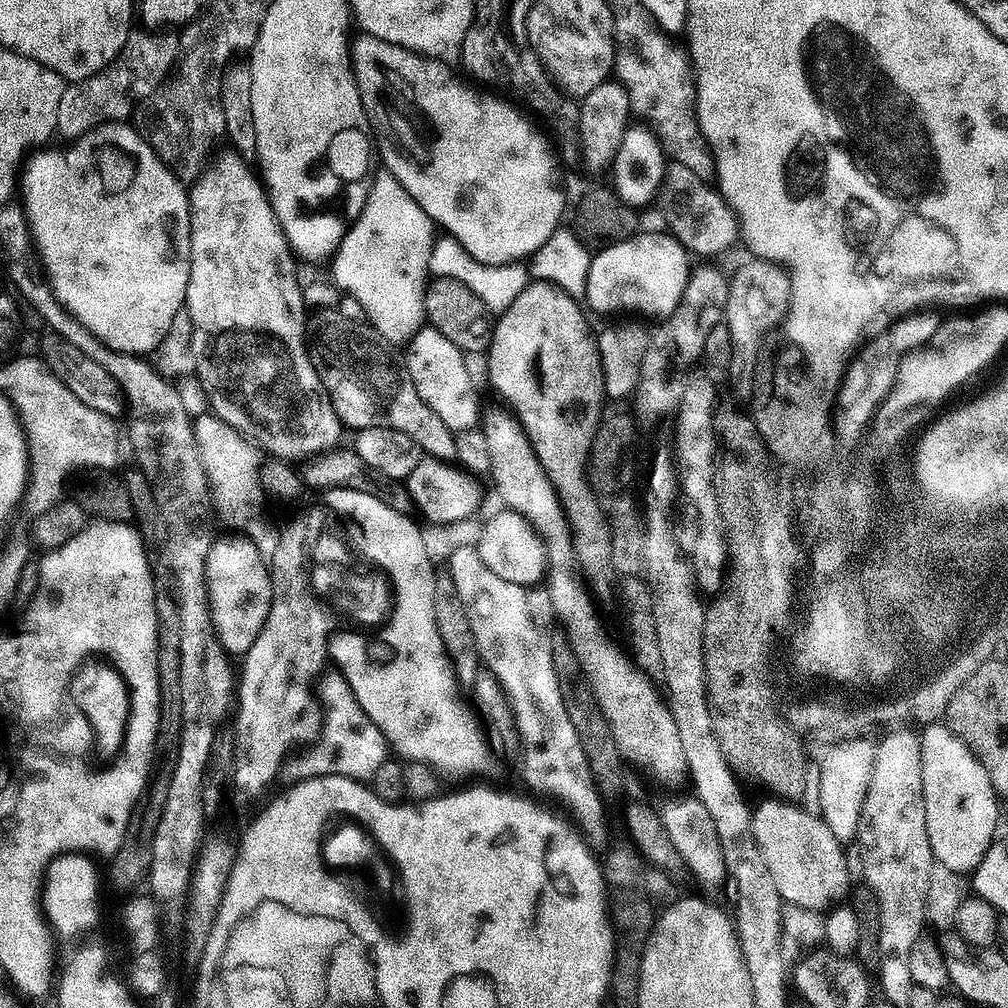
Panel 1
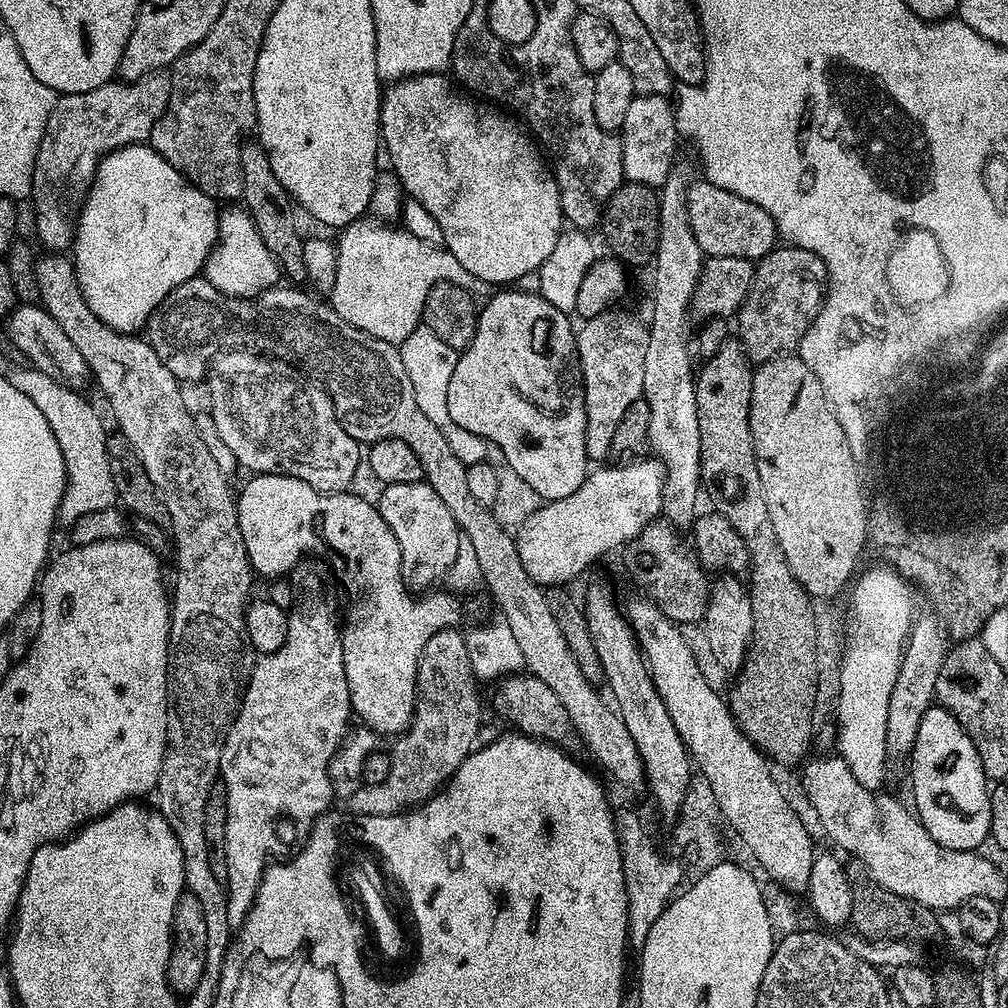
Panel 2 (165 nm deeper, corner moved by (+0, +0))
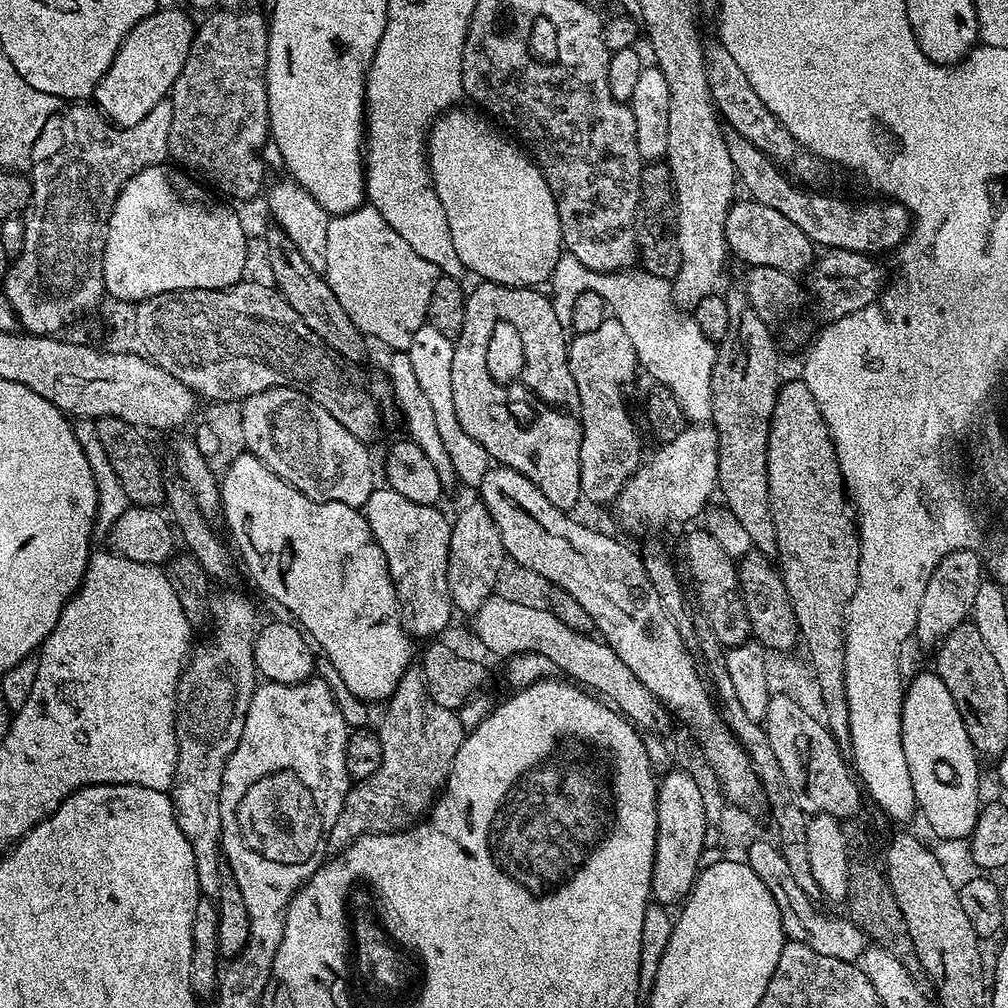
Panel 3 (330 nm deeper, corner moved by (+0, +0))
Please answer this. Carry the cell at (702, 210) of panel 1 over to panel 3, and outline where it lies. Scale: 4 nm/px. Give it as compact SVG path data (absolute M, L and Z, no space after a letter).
M751 198L737 199L729 208L726 214L726 222L724 223L724 243L727 251L732 252L740 260L745 260L745 265L751 266L757 264L758 266L774 266L774 270L782 270L783 272L790 272L793 274L807 273L808 269L814 263L814 245L812 240L806 236L798 228L790 222L785 215L780 214L776 210L770 209L768 206L760 205L758 201Z

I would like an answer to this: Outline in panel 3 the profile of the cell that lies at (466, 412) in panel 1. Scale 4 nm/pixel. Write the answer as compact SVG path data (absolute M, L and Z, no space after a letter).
M425 322L418 330L414 330L414 338L410 338L410 346L406 350L410 356L411 368L414 369L418 385L426 394L431 409L434 410L435 425L438 426L438 435L450 454L451 465L454 466L454 474L466 487L479 489L482 478L486 478L489 468L493 467L494 461L488 455L481 444L474 442L466 430L458 422L458 414L454 410L454 350L456 345L453 337L441 334Z

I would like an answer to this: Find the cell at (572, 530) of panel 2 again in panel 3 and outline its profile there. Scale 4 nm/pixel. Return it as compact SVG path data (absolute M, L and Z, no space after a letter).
M707 422L693 423L678 438L663 441L660 449L625 480L618 493L621 526L636 532L639 528L656 528L668 519L688 520L698 515L718 488L719 437L720 433Z

